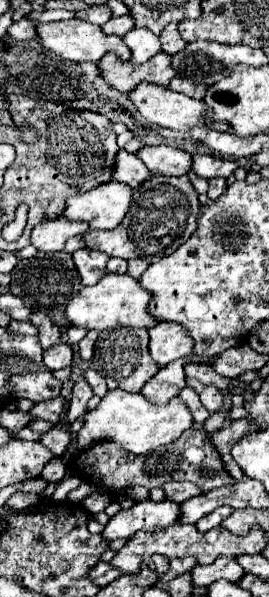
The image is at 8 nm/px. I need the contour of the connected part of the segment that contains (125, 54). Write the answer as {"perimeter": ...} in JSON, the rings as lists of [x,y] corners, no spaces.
{"perimeter":[[[65,20],[65,22],[49,22],[49,24],[39,24],[37,26],[37,34],[41,38],[41,44],[45,48],[49,48],[53,54],[65,58],[65,60],[71,60],[71,62],[85,62],[85,60],[91,60],[91,62],[99,62],[105,54],[113,52],[117,54],[121,60],[129,60],[131,58],[131,50],[125,46],[123,38],[119,36],[109,36],[101,30],[101,26],[95,26],[95,24],[89,24],[85,20]]]}

